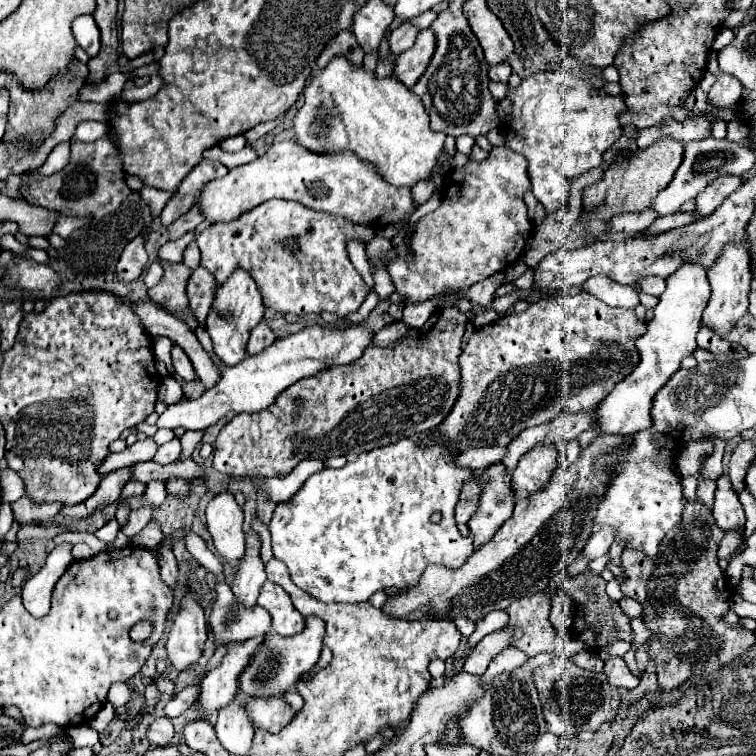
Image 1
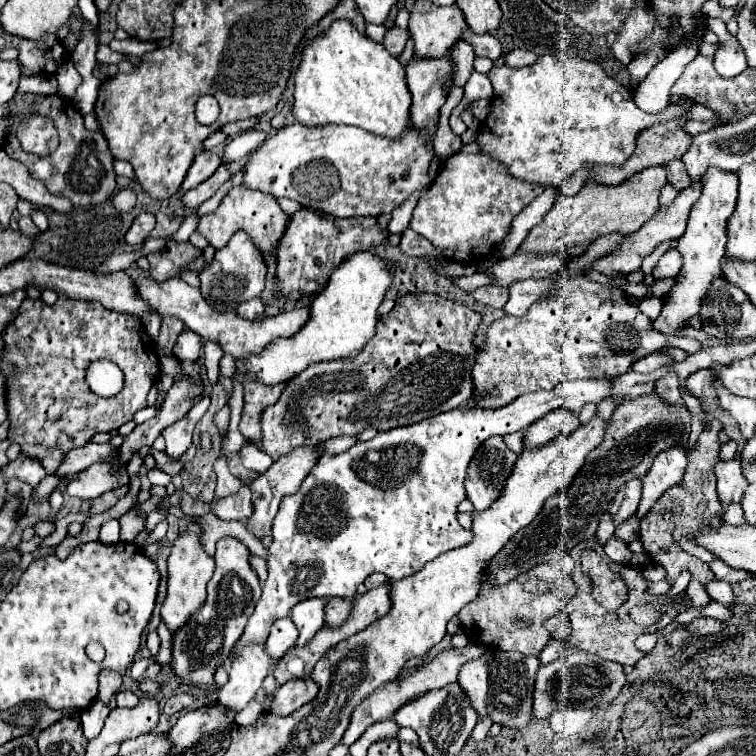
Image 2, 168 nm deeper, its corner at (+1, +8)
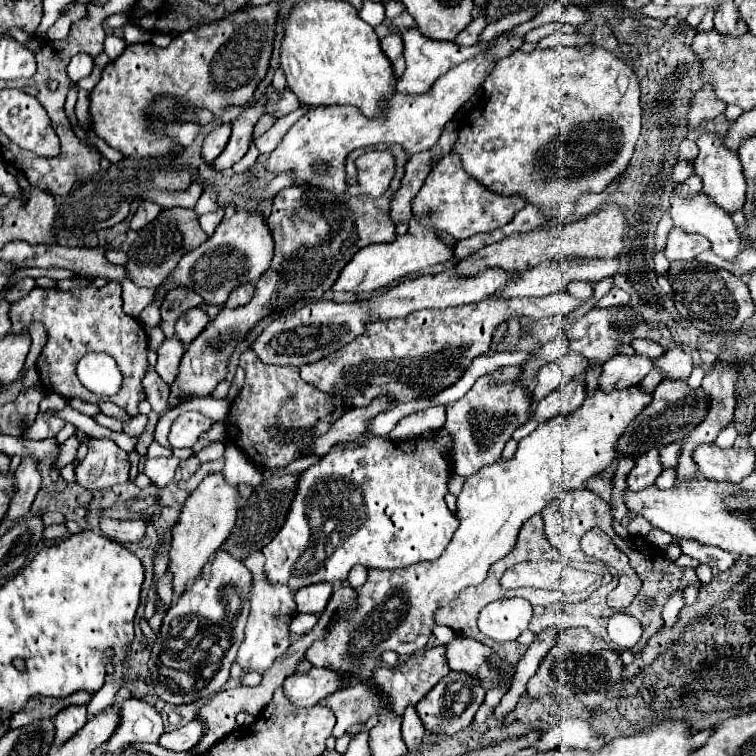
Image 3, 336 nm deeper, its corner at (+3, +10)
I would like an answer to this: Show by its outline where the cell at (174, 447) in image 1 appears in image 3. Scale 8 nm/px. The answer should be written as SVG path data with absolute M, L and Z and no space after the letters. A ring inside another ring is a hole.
M187 411L173 421L171 431L169 431L169 443L171 447L193 447L197 437L203 431L207 431L211 425L213 421L203 417L201 413Z

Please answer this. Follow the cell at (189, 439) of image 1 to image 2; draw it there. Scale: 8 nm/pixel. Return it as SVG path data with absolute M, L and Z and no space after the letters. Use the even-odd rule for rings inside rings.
M206 341L204 347L204 365L207 369L207 378L211 385L214 385L219 377L219 362L224 353L216 343Z

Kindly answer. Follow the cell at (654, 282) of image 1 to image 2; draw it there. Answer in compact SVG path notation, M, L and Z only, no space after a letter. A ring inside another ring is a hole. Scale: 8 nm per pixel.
M669 249L657 263L657 267L653 269L653 277L655 279L665 279L665 277L675 277L681 271L683 265L683 257L677 249Z

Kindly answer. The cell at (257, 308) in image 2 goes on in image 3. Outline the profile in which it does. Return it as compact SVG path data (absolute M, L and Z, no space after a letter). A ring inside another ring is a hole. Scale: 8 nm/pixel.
M241 285L241 287L237 287L237 289L229 295L225 307L237 309L237 307L241 307L241 305L247 305L247 303L253 299L253 291L255 291L253 285Z

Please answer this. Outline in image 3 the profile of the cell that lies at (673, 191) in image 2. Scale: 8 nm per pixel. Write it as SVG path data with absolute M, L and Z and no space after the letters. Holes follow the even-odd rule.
M687 161L677 163L675 169L673 169L673 173L671 173L673 183L683 183L691 173L693 173L693 165L691 165L691 163L687 163Z

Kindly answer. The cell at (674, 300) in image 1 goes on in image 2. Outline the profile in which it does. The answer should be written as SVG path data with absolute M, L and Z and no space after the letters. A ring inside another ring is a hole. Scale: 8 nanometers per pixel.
M709 167L705 175L699 179L699 183L701 183L701 197L693 205L685 233L677 241L677 249L683 255L683 267L677 275L675 287L665 295L659 319L653 321L655 329L663 331L665 335L681 335L681 327L687 323L687 319L699 315L701 301L709 291L711 281L715 277L721 277L721 259L725 255L727 245L727 221L735 211L739 179L731 171Z

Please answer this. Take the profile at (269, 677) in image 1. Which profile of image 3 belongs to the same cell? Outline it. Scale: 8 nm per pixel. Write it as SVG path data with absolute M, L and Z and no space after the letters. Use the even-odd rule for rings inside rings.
M317 583L305 589L299 589L295 593L297 613L323 613L323 609L327 607L327 601L331 599L331 593L333 593L333 585L329 583Z

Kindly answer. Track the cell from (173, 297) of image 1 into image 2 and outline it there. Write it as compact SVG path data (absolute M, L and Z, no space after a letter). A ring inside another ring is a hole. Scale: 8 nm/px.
M167 243L165 251L157 251L147 255L149 261L149 275L155 281L165 281L179 269L185 269L191 263L191 257L201 255L197 247L187 243Z

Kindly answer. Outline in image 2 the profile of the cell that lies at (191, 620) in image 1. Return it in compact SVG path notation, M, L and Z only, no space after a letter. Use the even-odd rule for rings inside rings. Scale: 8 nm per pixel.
M189 523L175 539L175 543L171 547L171 555L167 557L169 577L167 577L167 597L161 605L161 617L169 625L171 633L175 633L183 623L187 623L191 613L195 613L203 605L205 585L215 571L213 557L207 555L201 545L201 533L203 533L203 529L197 523Z

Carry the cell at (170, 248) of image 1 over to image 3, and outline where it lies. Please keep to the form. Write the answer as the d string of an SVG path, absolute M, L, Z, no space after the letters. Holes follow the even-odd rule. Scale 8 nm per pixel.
M299 107L297 111L293 111L293 113L289 113L289 115L285 115L285 117L281 117L281 119L277 119L275 121L275 125L267 131L267 133L263 133L259 139L257 139L257 149L261 151L261 155L263 157L267 157L277 145L279 145L279 141L281 141L281 137L283 137L283 133L303 115L307 111L307 107Z

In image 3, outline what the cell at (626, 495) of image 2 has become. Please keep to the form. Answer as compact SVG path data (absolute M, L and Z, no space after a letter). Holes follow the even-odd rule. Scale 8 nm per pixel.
M651 449L649 453L641 455L635 461L635 467L631 469L631 473L627 475L627 487L633 491L641 491L649 485L653 485L653 481L657 479L657 475L661 473L661 463L659 463L659 451Z

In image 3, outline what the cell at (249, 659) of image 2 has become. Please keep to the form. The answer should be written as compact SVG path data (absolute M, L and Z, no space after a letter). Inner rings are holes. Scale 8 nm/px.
M255 577L251 585L251 615L245 627L245 639L237 651L235 663L241 665L245 673L257 671L265 673L273 661L287 651L291 645L289 637L289 623L297 615L293 591L287 585L271 585L265 577Z

